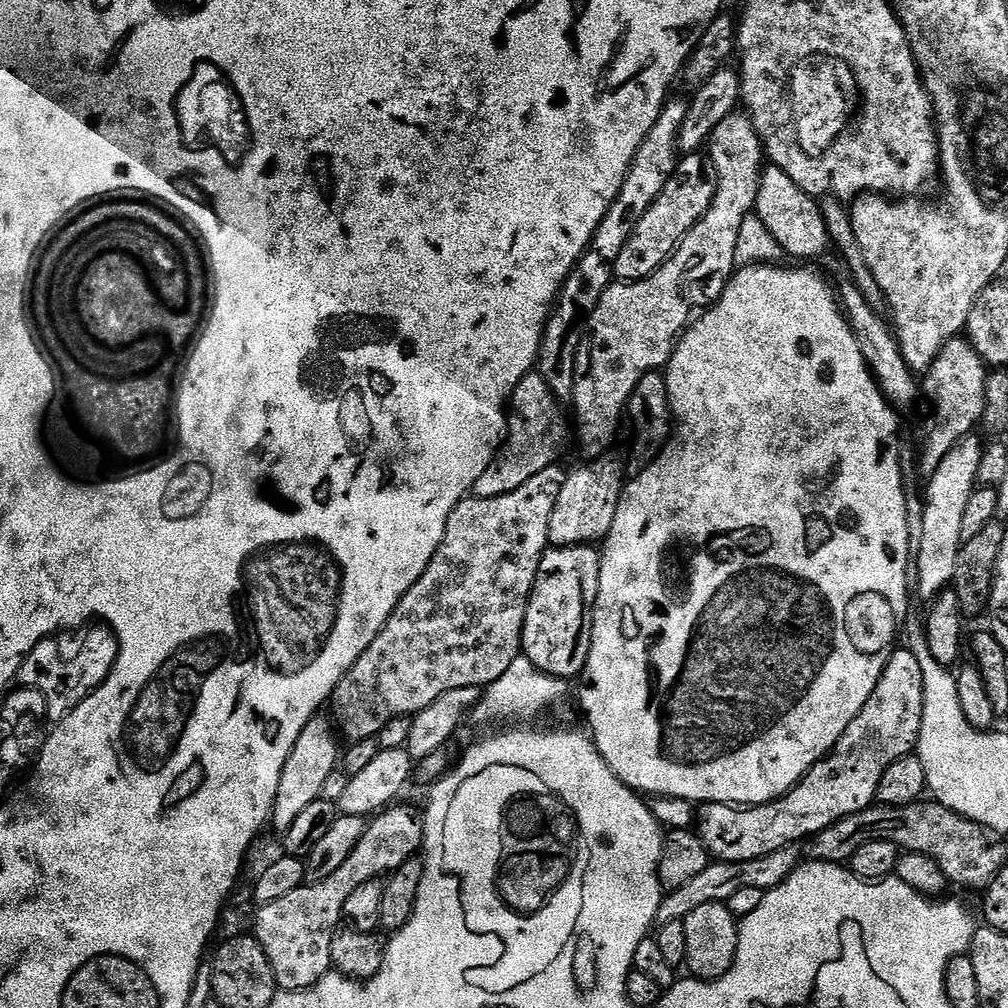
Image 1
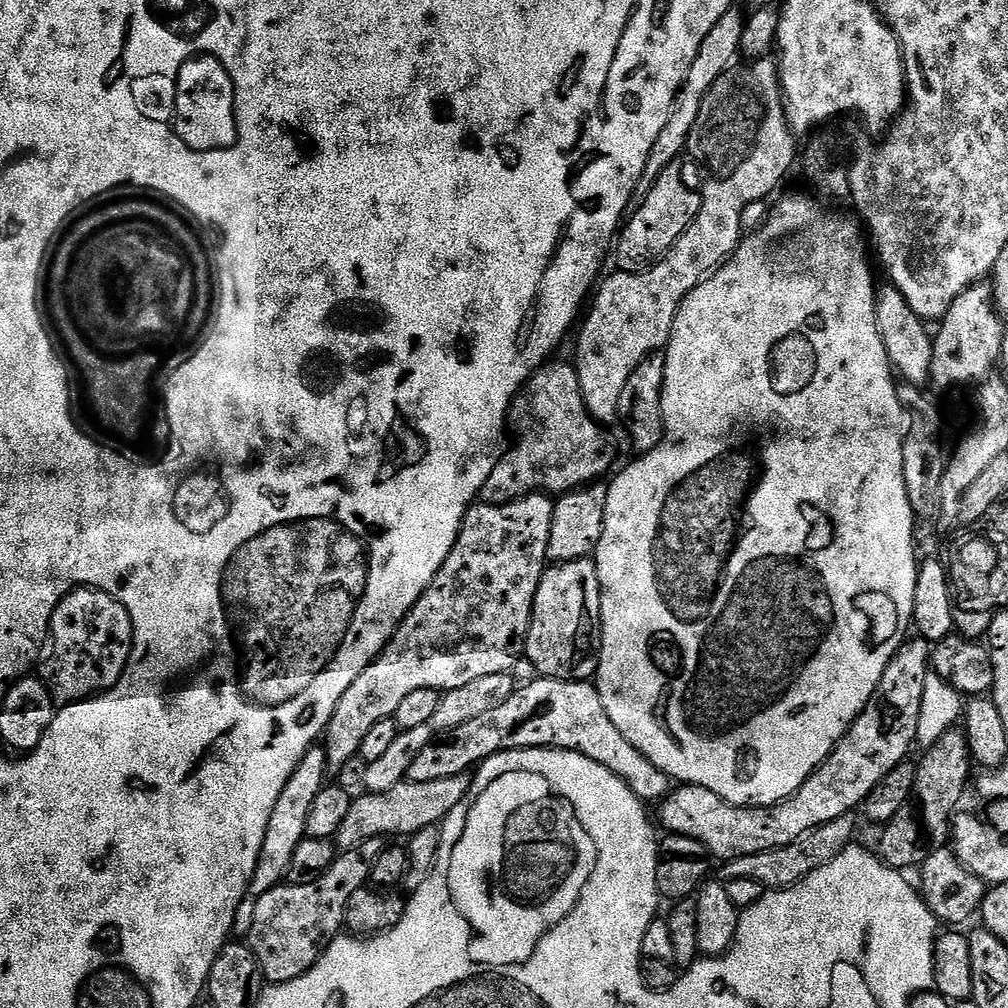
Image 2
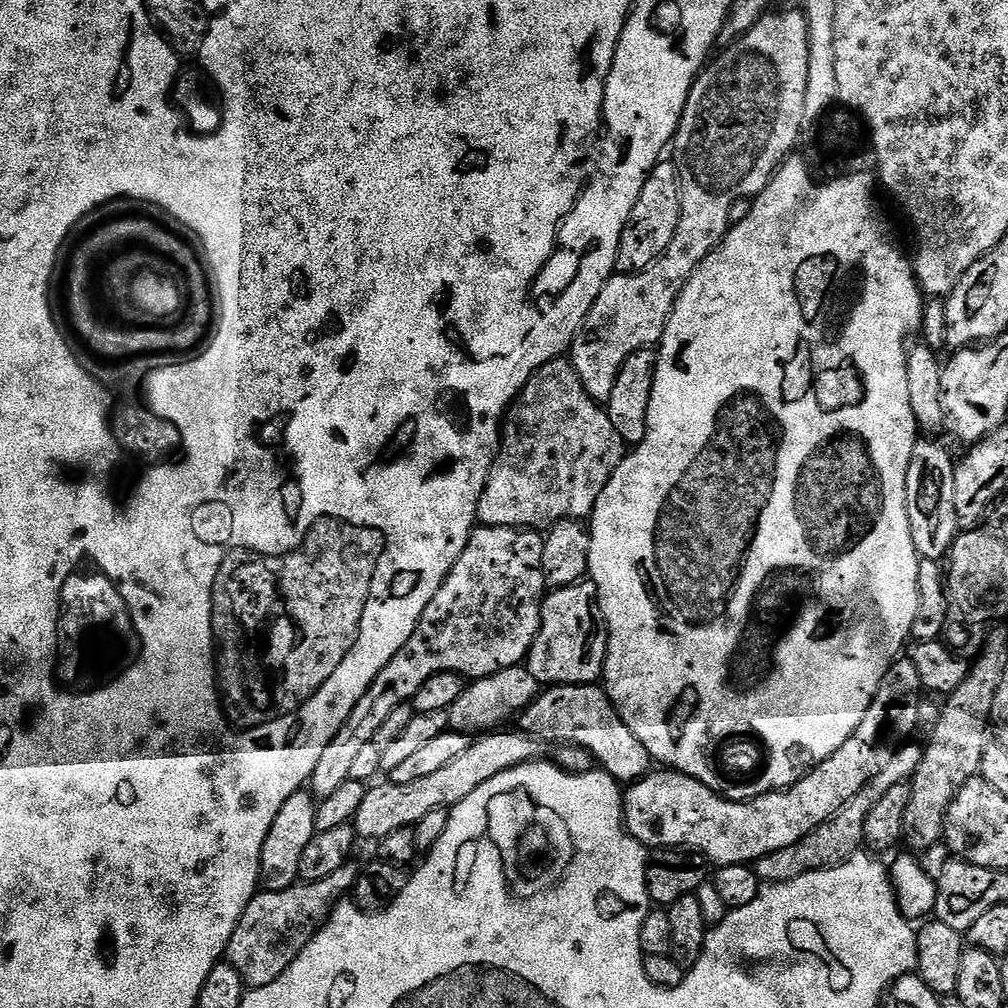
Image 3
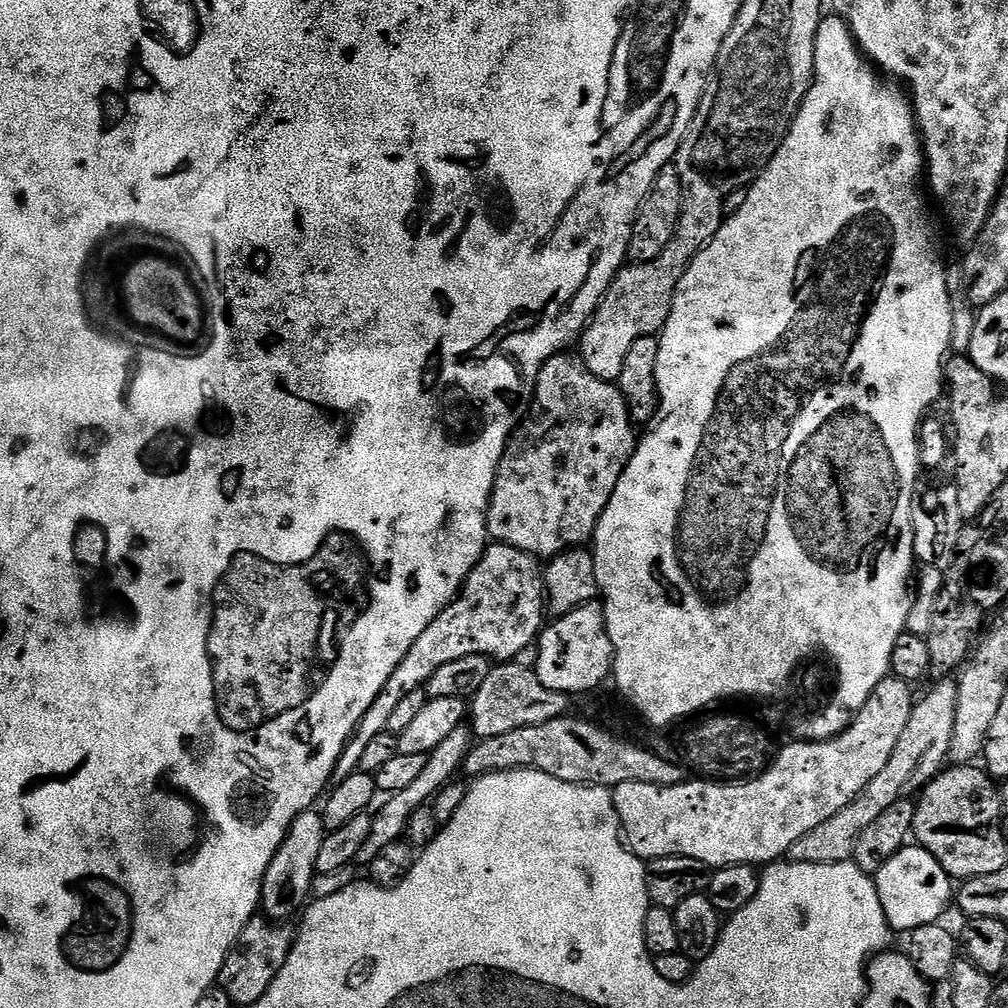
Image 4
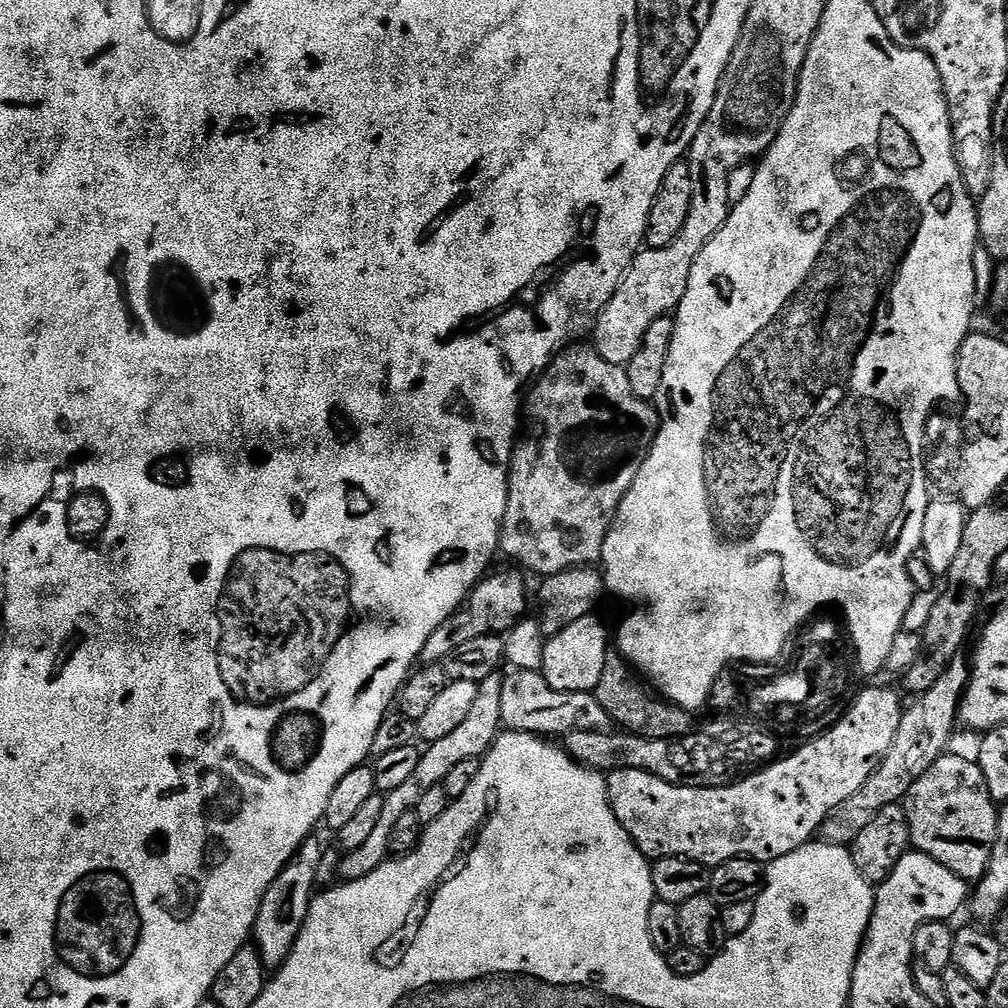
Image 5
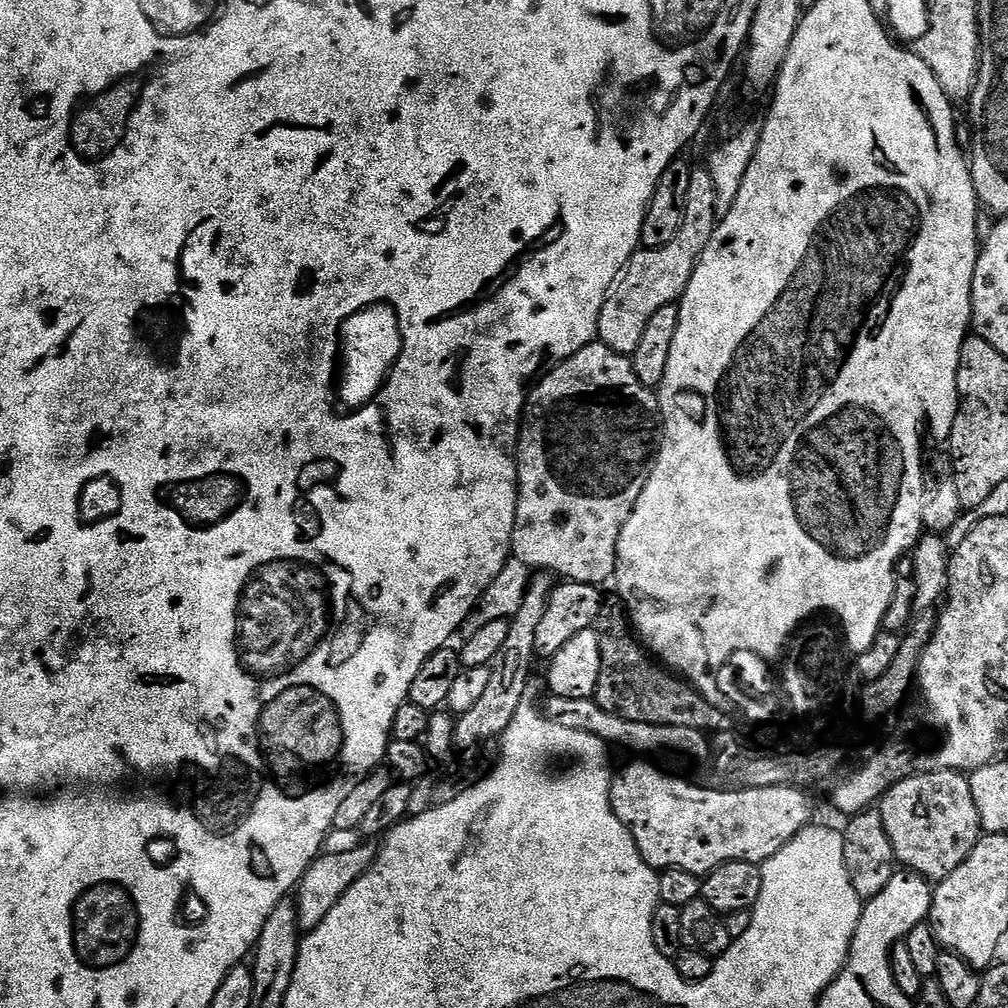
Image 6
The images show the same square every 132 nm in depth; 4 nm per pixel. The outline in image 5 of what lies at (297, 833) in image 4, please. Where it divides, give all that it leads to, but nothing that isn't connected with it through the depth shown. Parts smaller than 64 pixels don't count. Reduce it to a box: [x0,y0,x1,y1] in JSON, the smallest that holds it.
[254,838,324,969]

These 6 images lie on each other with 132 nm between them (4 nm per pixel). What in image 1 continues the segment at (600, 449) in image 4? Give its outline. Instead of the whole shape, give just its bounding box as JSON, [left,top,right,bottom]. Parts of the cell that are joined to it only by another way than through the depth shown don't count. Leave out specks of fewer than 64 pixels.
[474,370,564,498]

